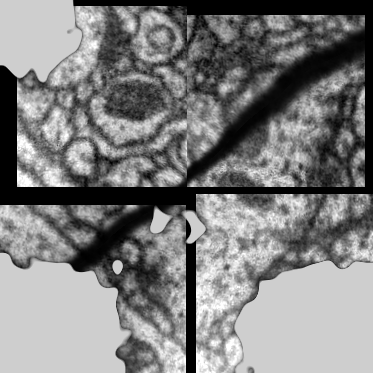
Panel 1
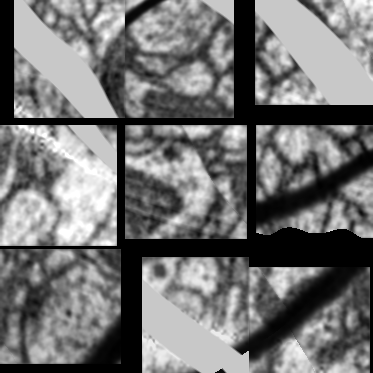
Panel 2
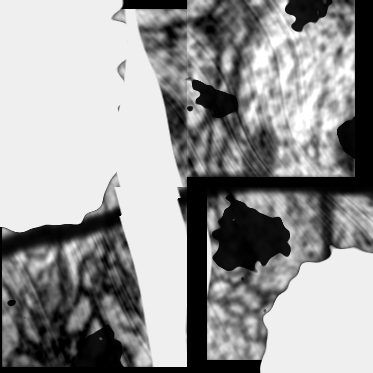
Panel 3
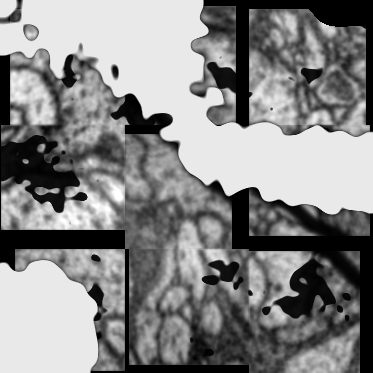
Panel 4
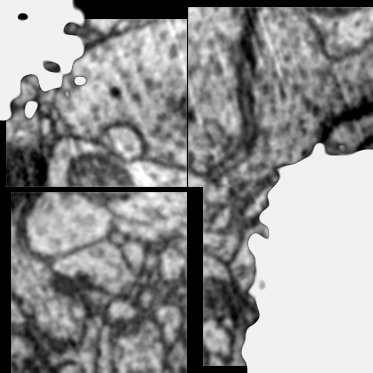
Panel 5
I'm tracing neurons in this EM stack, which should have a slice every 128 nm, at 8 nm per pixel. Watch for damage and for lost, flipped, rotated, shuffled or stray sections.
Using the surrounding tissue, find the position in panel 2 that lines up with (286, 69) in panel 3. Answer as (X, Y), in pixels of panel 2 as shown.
(79, 345)

